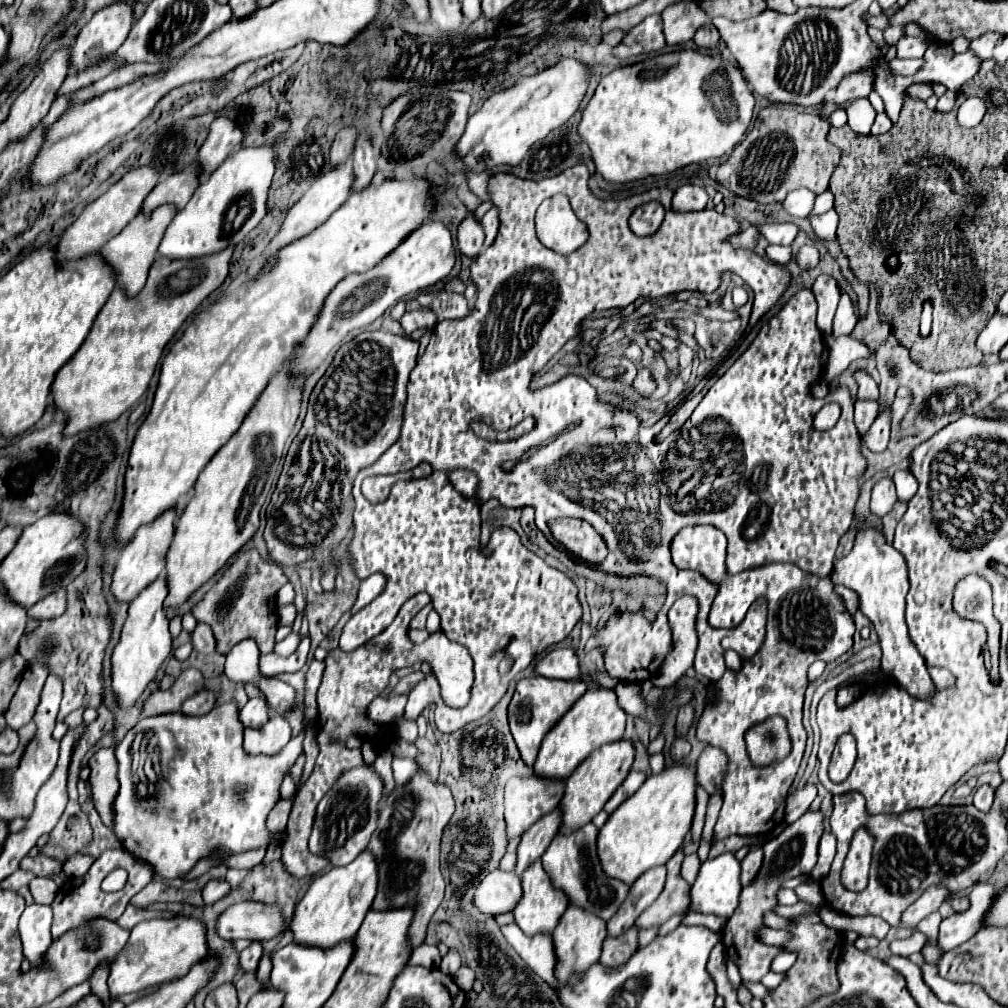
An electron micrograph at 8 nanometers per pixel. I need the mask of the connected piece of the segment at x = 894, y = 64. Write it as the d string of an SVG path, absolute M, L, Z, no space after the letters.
M893 59L893 61L889 61L889 69L897 75L913 75L921 67L921 63L923 63L923 59L911 59L911 61Z

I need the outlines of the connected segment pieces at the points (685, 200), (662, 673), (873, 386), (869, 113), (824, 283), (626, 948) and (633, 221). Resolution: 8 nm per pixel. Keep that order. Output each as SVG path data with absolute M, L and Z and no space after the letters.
M683 185L673 195L673 209L675 211L699 211L707 205L709 197L707 191L699 185Z
M689 595L681 597L669 609L669 627L673 631L673 645L675 649L665 657L665 663L659 670L657 677L653 676L651 682L654 686L672 687L692 666L697 647L697 607L699 603Z
M857 371L855 378L858 383L857 400L879 399L879 385L866 371Z
M867 97L863 99L857 99L855 103L851 103L847 107L847 115L849 115L849 127L855 129L855 133L861 133L861 135L867 135L871 131L871 125L875 121L875 115L877 111L873 109L873 105L869 103Z
M819 275L811 287L817 303L819 303L819 313L817 313L817 327L823 335L831 335L833 327L833 317L841 299L841 291L837 287L837 281L831 275Z
M631 927L617 939L603 941L603 953L599 963L603 967L619 967L637 951L637 929Z
M656 200L644 204L632 213L629 218L629 227L635 235L649 235L660 227L665 215L662 205Z

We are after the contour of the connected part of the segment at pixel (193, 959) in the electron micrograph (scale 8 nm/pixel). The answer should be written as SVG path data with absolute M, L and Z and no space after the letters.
M175 917L175 919L151 919L133 927L127 947L119 951L109 975L109 997L117 999L127 993L139 993L149 987L159 987L187 975L189 967L199 963L207 955L205 927L199 919Z

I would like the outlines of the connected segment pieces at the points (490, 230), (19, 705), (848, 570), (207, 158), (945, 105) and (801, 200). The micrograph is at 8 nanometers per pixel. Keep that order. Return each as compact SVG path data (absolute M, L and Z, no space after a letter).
M495 205L483 215L481 223L485 229L485 247L489 247L497 235L497 229L499 229L499 211L495 211Z
M31 663L27 667L27 671L23 673L23 679L11 699L11 705L5 711L7 727L17 731L33 719L33 713L35 713L35 707L39 705L39 695L41 695L47 675L49 673L41 663Z
M859 519L859 531L855 535L855 545L847 557L835 563L831 573L833 583L843 583L859 595L859 611L873 623L881 649L883 649L883 673L895 679L911 697L931 699L935 693L935 681L931 679L925 659L919 655L915 643L909 637L905 623L905 595L909 591L907 563L905 557L887 543L881 529L871 525L867 519Z
M217 117L211 123L211 131L205 143L199 149L197 165L201 175L211 175L231 153L233 147L239 147L243 139L241 129L227 117Z
M947 90L946 93L938 98L936 110L946 113L952 110L956 102L956 93Z
M797 189L787 195L787 199L783 201L783 209L793 217L807 217L813 207L813 199L815 193L811 193L809 189Z

